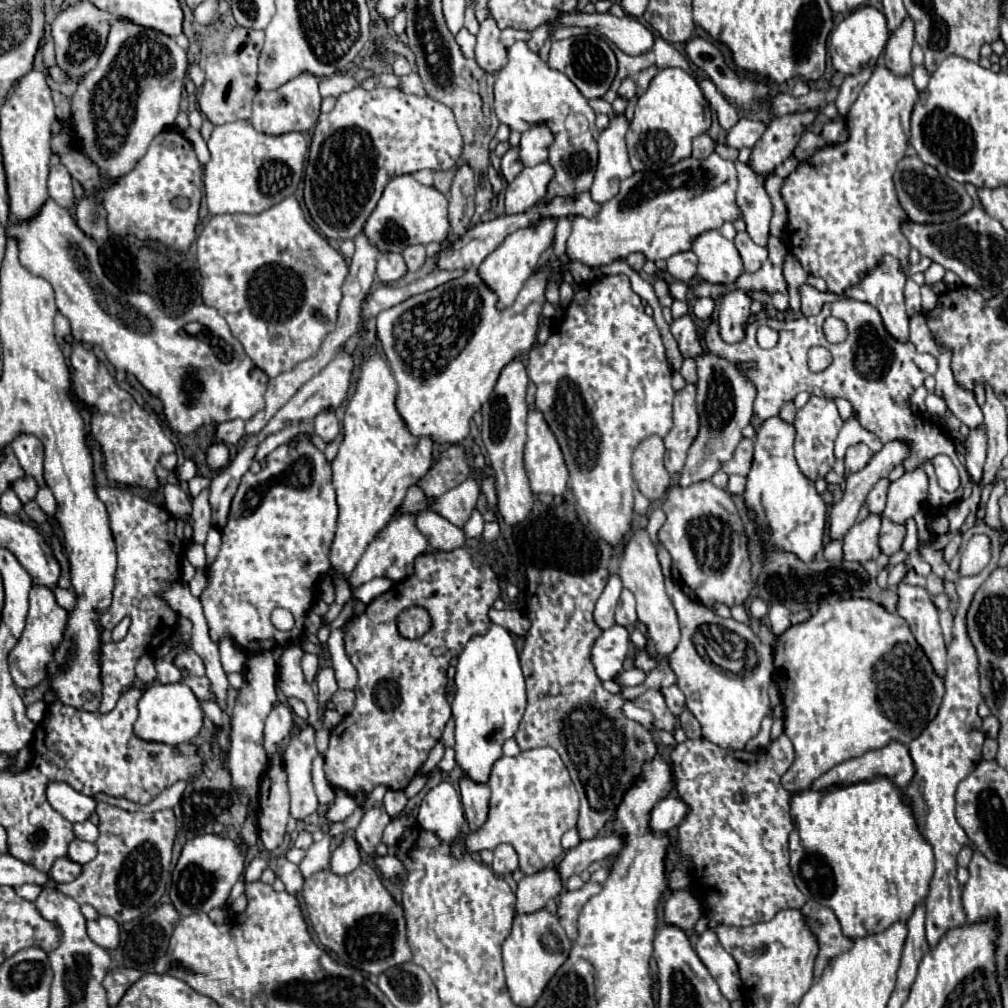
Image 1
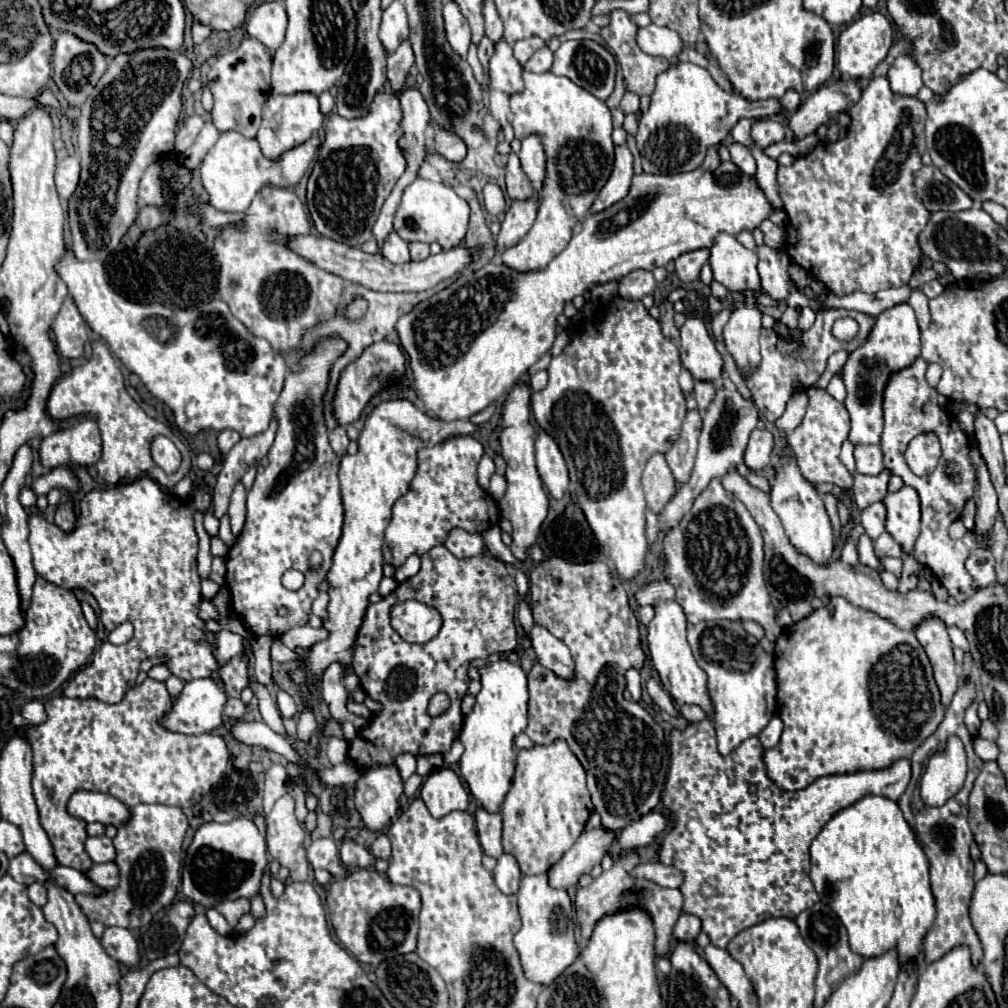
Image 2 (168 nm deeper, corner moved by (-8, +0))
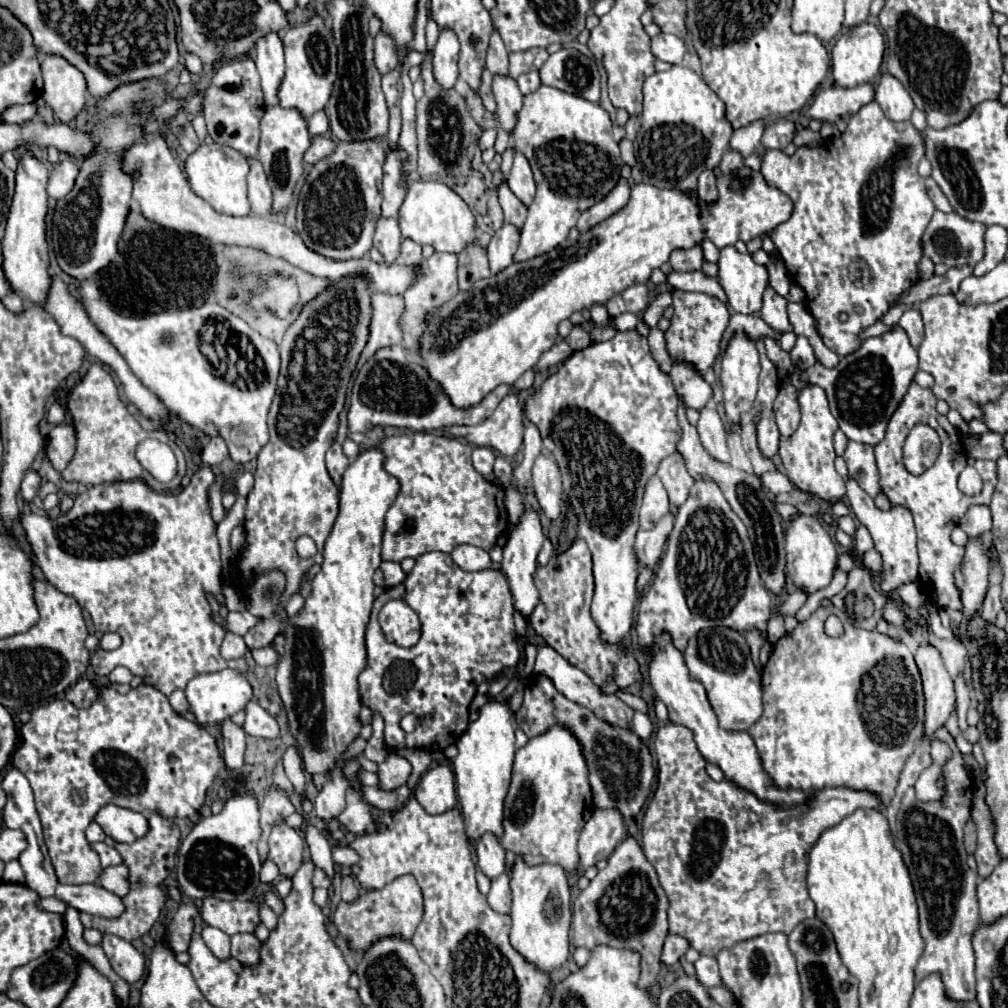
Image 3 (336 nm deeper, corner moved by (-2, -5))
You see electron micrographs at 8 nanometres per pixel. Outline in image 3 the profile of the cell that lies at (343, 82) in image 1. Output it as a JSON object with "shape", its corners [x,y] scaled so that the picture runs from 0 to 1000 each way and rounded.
{"shape":[[[313,111],[310,117],[306,117],[306,131],[308,135],[317,135],[325,131],[325,117],[321,111]]]}

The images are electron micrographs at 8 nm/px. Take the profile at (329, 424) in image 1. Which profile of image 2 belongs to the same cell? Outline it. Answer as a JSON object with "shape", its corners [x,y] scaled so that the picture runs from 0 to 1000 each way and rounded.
{"shape":[[[333,424],[333,426],[329,426],[327,430],[325,430],[325,434],[327,434],[327,443],[331,445],[331,449],[333,451],[341,451],[343,449],[343,443],[345,443],[345,432],[343,432],[343,426],[341,424]]]}

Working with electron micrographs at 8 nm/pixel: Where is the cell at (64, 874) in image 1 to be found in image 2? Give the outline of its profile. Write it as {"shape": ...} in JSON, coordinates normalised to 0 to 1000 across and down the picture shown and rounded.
{"shape":[[[99,856],[99,858],[91,858],[85,866],[83,866],[93,878],[101,880],[101,882],[111,882],[117,876],[117,860],[113,856]]]}

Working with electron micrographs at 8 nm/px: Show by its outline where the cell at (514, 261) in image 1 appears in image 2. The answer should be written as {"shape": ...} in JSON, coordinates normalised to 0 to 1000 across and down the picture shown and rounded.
{"shape":[[[520,68],[518,78],[520,78],[520,88],[506,94],[506,124],[510,126],[512,138],[520,138],[528,132],[538,134],[542,156],[544,156],[544,160],[542,160],[542,178],[544,180],[538,188],[536,207],[534,207],[534,215],[532,215],[528,227],[510,245],[504,245],[502,249],[498,249],[496,257],[508,269],[524,271],[524,269],[538,269],[538,265],[542,265],[546,261],[546,257],[550,257],[550,253],[554,253],[562,245],[562,241],[567,235],[567,225],[585,211],[585,205],[587,205],[593,189],[599,186],[601,178],[605,176],[607,162],[609,162],[609,142],[605,136],[607,134],[607,116],[605,116],[605,108],[601,106],[599,100],[591,98],[587,92],[573,86],[565,78],[554,76],[546,70],[528,72],[528,70]]]}

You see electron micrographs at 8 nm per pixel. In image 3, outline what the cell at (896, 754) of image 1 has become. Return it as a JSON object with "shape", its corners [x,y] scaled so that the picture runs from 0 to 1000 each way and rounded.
{"shape":[[[667,716],[653,722],[649,744],[653,754],[653,782],[637,812],[637,841],[665,893],[665,927],[681,931],[688,942],[700,948],[712,948],[716,940],[726,940],[754,927],[784,927],[796,913],[806,911],[808,897],[800,883],[800,859],[806,837],[810,837],[813,825],[829,819],[849,802],[869,802],[873,798],[867,788],[843,782],[806,786],[806,796],[784,804],[758,798],[726,776],[708,776],[698,764],[698,752],[688,738],[687,726]]]}

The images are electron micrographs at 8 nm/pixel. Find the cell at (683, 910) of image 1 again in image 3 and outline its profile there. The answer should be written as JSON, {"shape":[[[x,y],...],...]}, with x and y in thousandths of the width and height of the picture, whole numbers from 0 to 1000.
{"shape":[[[663,929],[659,935],[659,940],[657,940],[655,954],[661,958],[671,958],[683,940],[685,940],[685,937],[677,929]]]}

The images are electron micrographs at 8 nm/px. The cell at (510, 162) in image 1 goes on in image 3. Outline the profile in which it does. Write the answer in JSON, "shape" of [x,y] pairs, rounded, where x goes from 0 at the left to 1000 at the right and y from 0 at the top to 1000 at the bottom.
{"shape":[[[502,181],[494,187],[494,196],[496,196],[496,204],[500,208],[500,218],[504,222],[510,222],[516,228],[522,218],[522,204],[506,190]]]}

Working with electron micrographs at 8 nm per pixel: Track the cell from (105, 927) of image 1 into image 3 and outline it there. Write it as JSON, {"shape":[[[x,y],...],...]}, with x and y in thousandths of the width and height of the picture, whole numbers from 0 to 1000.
{"shape":[[[103,927],[101,940],[103,940],[113,964],[119,970],[123,970],[127,976],[133,976],[143,968],[143,948],[129,935],[125,935],[113,927]]]}

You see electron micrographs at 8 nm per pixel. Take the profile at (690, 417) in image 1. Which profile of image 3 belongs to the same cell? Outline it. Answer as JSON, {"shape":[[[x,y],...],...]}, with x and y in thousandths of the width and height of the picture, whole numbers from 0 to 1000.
{"shape":[[[673,448],[665,450],[661,456],[657,456],[655,464],[653,464],[653,474],[657,476],[659,484],[663,486],[665,492],[665,500],[667,502],[677,502],[683,494],[683,486],[688,480],[687,472],[683,470],[679,456]]]}

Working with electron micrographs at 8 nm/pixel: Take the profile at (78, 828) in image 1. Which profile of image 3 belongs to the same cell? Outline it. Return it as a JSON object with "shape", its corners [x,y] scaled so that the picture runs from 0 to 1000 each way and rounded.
{"shape":[[[91,815],[91,817],[87,819],[87,823],[85,823],[85,831],[87,831],[89,837],[93,837],[93,835],[103,835],[105,827],[103,827],[103,823],[101,823],[95,815]]]}

